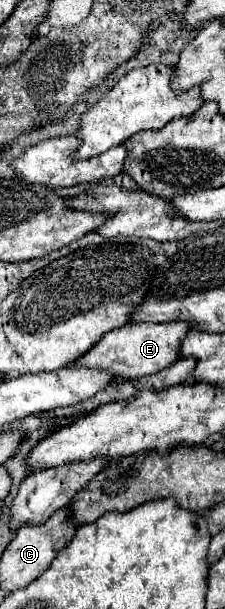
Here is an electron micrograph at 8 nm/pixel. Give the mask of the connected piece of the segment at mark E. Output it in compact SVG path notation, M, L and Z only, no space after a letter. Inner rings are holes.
M168 322L168 324L126 324L122 328L110 330L104 334L102 340L98 340L86 354L82 354L72 366L86 366L94 370L110 370L114 374L114 380L134 380L148 374L156 374L158 370L164 370L174 360L178 360L178 344L188 332L186 322Z

